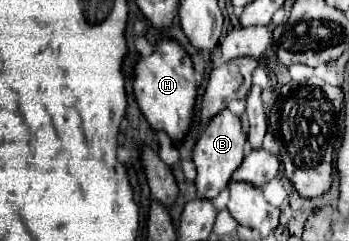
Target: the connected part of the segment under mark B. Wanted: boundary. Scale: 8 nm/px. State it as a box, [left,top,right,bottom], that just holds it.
[193,109,245,199]

